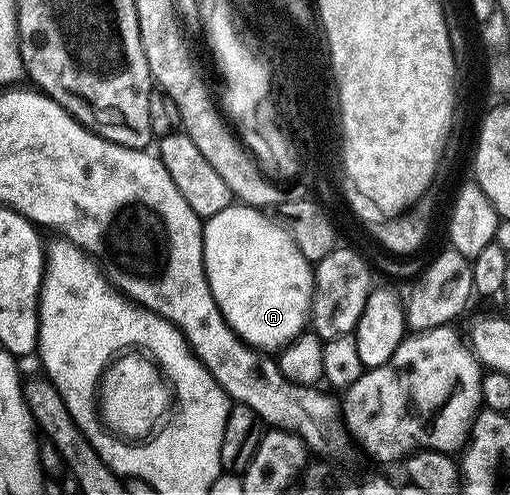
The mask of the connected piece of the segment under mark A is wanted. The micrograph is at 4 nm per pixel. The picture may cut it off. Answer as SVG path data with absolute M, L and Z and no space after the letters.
M232 205L203 223L203 267L207 270L207 280L219 312L235 334L250 347L282 349L303 334L308 326L311 298L315 292L312 260L304 257L285 228L260 208Z

